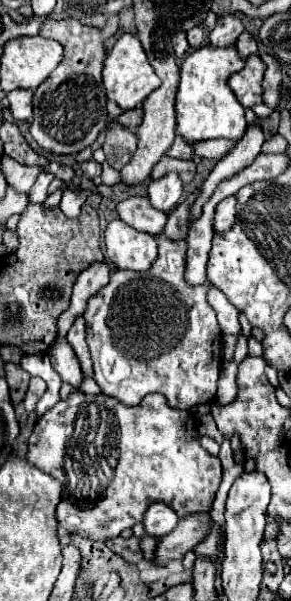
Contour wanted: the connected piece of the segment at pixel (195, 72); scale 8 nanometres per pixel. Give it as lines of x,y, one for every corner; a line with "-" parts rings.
200,47
188,53
180,65
180,87
176,95
176,121
178,121
178,135
182,135
188,143
202,141
202,139
232,139
238,141
246,131
244,107
234,97
234,91
228,85
232,73
240,71
244,59
240,57
238,49
226,47

